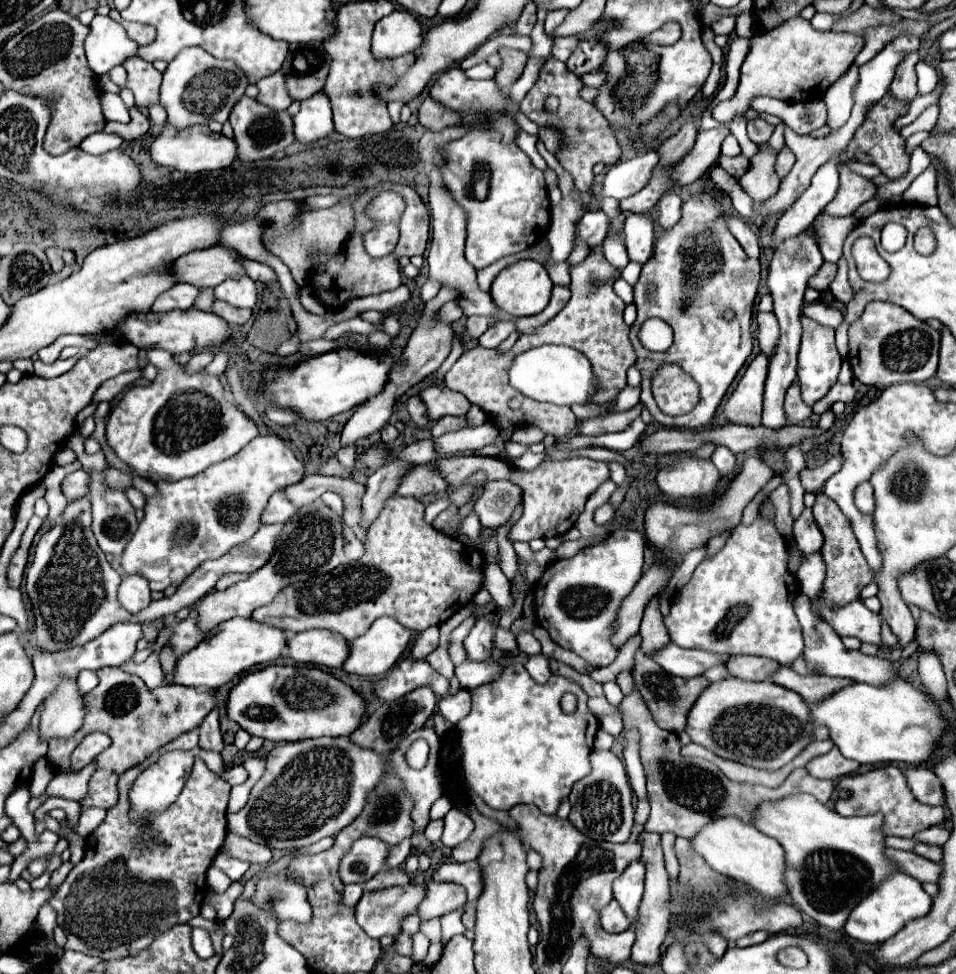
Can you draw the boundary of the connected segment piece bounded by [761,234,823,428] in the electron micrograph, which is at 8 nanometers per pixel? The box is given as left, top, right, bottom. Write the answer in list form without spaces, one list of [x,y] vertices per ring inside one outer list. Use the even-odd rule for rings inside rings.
[[[805,234],[793,236],[785,242],[781,242],[775,248],[773,254],[773,266],[769,266],[769,292],[773,296],[775,302],[775,316],[779,320],[779,344],[775,346],[775,356],[769,358],[769,374],[767,374],[767,382],[765,382],[765,398],[763,398],[763,418],[761,424],[767,428],[781,428],[785,422],[785,412],[783,412],[783,398],[787,388],[793,384],[793,380],[797,378],[797,352],[799,352],[799,344],[801,344],[801,308],[803,308],[803,294],[807,290],[807,282],[809,278],[819,270],[819,266],[823,264],[823,256],[819,246],[815,244],[815,240],[811,240]]]

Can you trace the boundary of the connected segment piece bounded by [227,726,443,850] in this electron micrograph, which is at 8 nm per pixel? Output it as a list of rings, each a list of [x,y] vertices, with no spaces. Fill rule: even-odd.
[[[423,726],[423,728],[415,730],[413,734],[405,736],[399,742],[399,748],[395,748],[395,752],[387,752],[387,754],[379,754],[371,748],[359,748],[349,738],[315,738],[315,740],[277,744],[267,754],[265,774],[253,786],[249,802],[245,804],[245,808],[227,816],[229,832],[233,832],[237,836],[243,836],[243,838],[249,838],[257,844],[265,844],[271,850],[295,850],[295,848],[315,844],[325,836],[335,836],[335,832],[339,832],[343,826],[351,824],[351,820],[355,820],[355,816],[359,816],[359,812],[363,810],[363,804],[367,804],[367,794],[371,790],[375,790],[379,786],[379,780],[383,780],[387,774],[395,774],[403,780],[405,792],[413,800],[413,810],[411,810],[413,832],[423,832],[425,826],[429,824],[429,808],[443,794],[443,790],[439,788],[439,776],[435,776],[435,768],[439,768],[439,748],[441,748],[439,736],[435,736],[433,726]],[[417,738],[425,738],[431,746],[429,762],[423,770],[413,770],[405,762],[405,750]]]

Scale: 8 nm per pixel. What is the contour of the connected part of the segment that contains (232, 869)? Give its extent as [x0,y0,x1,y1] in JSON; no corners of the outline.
[213,852,251,882]

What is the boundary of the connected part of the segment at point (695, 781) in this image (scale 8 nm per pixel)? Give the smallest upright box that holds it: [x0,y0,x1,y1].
[621,692,833,838]

